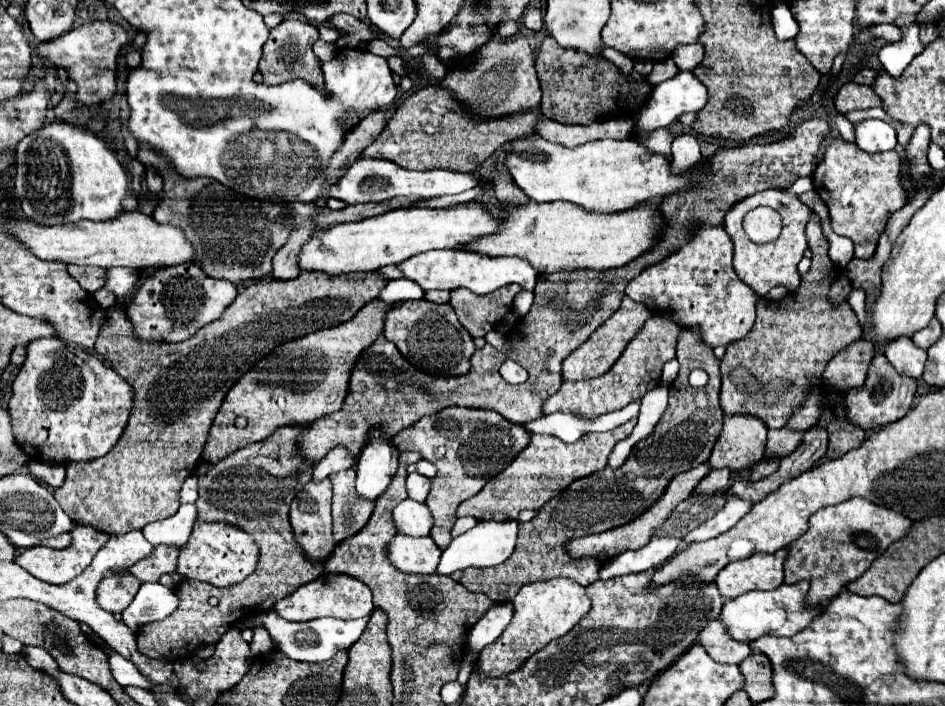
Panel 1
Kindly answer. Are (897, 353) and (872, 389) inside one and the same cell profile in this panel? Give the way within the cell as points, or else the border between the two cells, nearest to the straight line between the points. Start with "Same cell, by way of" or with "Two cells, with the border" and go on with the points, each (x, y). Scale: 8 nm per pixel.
Two cells, with the border (882, 350), (896, 371), (899, 371), (902, 375), (913, 377), (919, 382)

